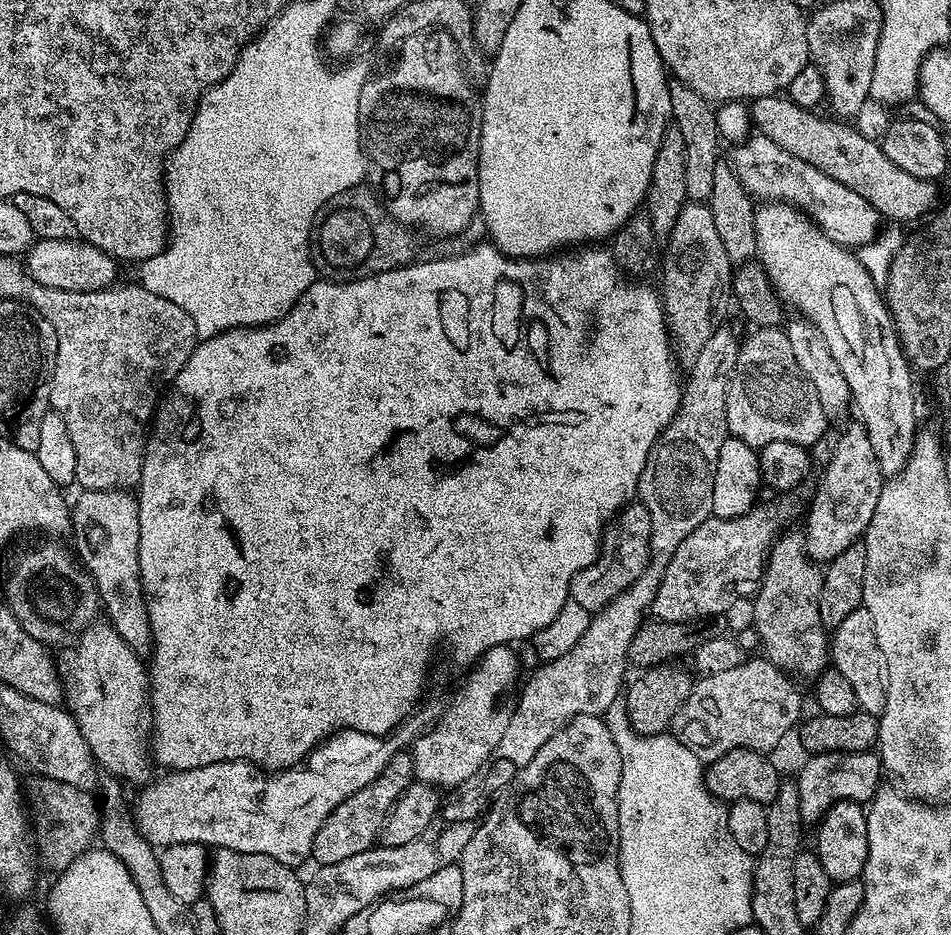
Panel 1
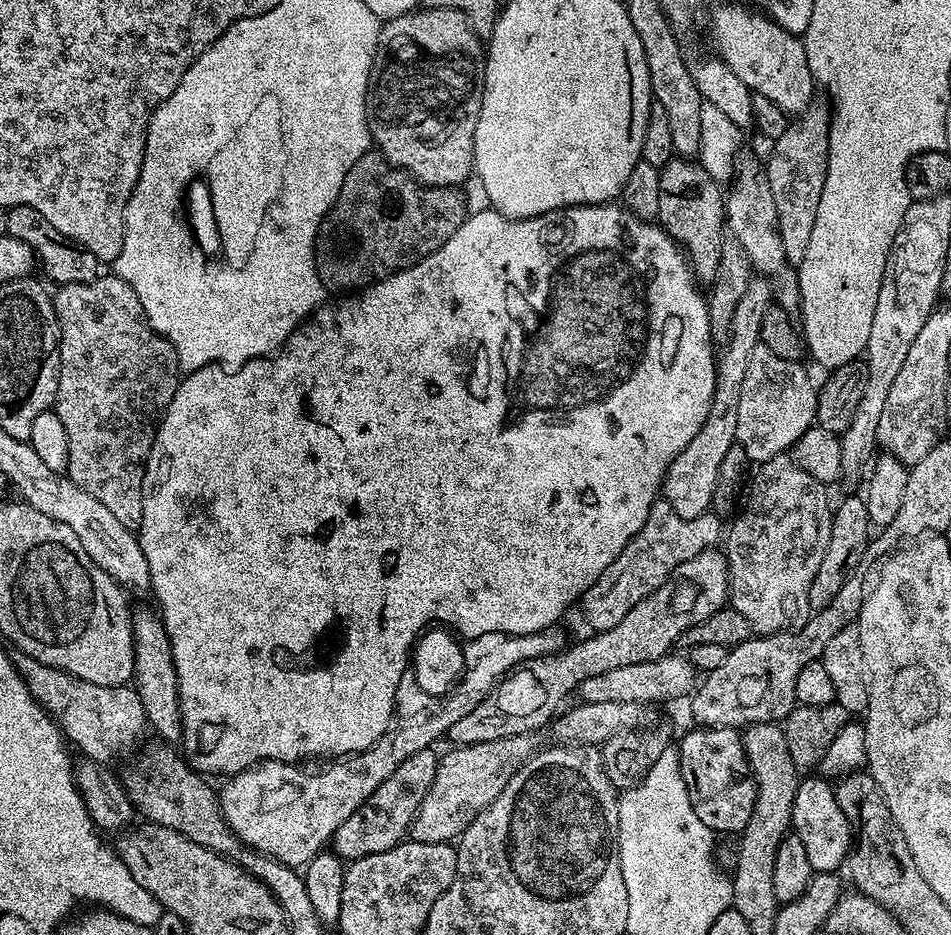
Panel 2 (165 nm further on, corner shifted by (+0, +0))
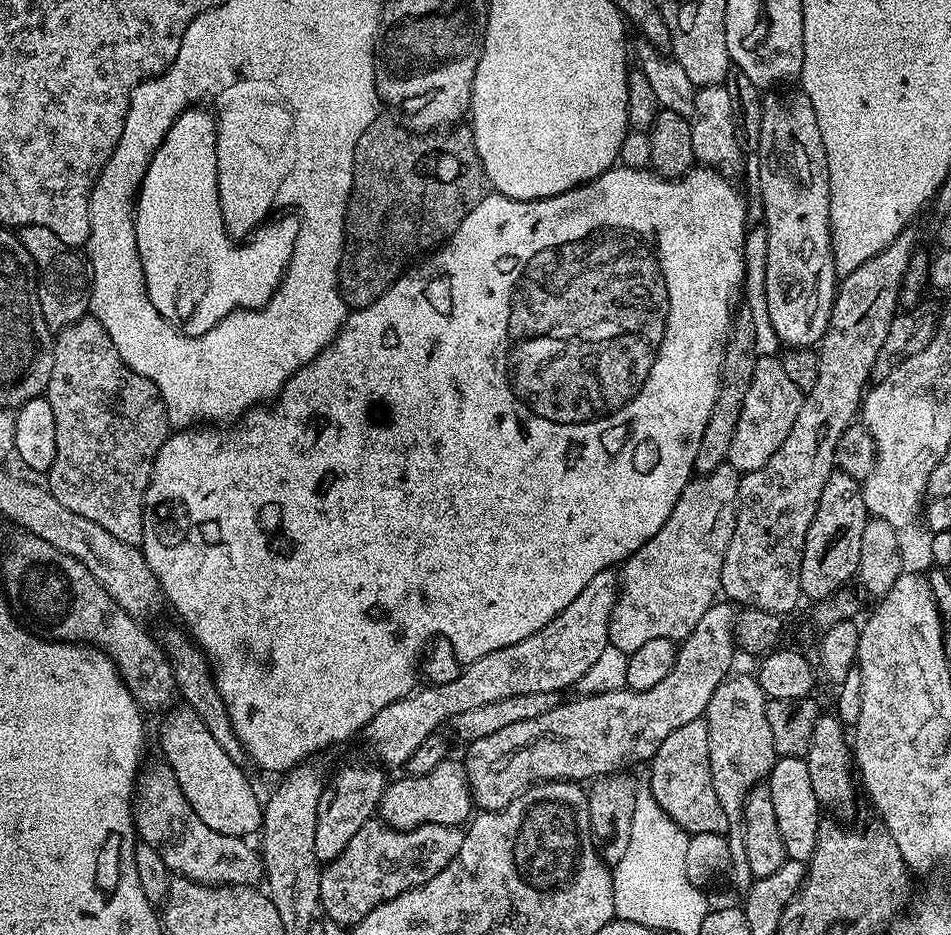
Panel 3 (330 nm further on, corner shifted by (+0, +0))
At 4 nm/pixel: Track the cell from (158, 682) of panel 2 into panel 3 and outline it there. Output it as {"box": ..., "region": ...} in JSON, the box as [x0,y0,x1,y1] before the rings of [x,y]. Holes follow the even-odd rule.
{"box":[160,707,264,838],"region":[[[173,707],[160,724],[160,748],[164,751],[163,763],[174,770],[174,778],[178,778],[182,794],[186,794],[186,802],[190,802],[194,814],[198,814],[210,830],[218,830],[218,834],[248,838],[251,832],[259,833],[264,819],[262,800],[256,797],[247,774],[243,772],[245,769],[218,746],[214,734],[206,730],[206,722],[198,718],[193,708],[179,707]]]}

